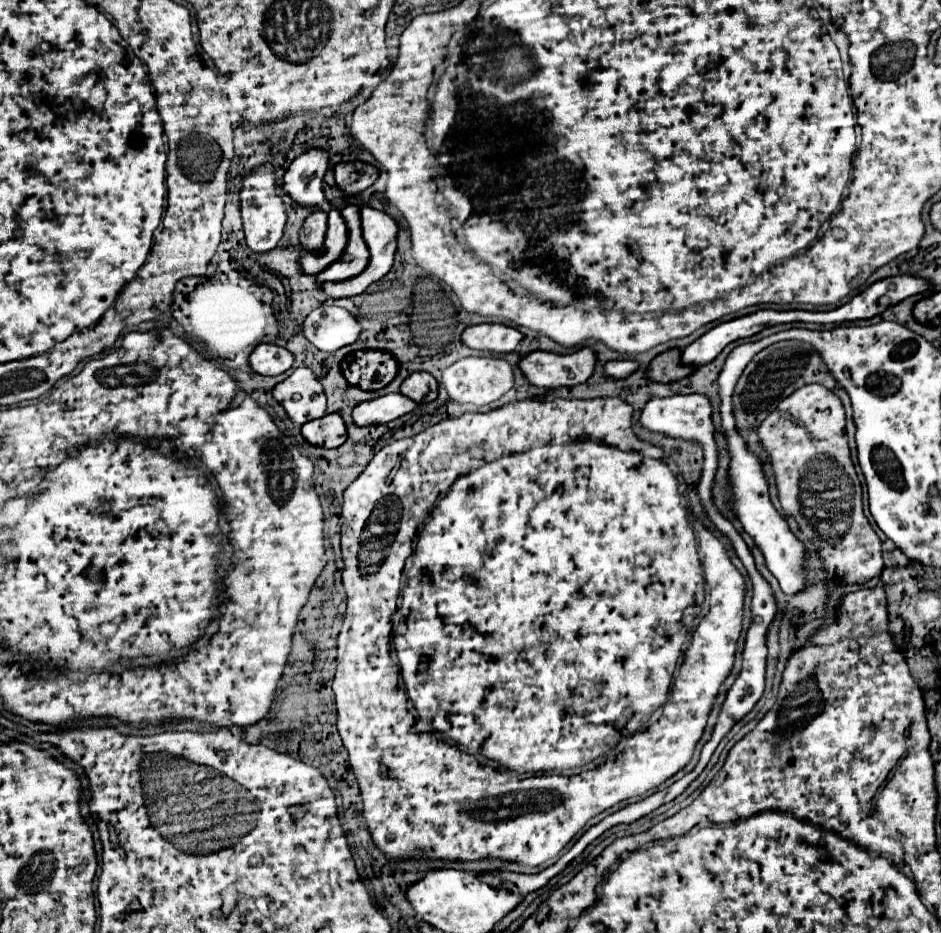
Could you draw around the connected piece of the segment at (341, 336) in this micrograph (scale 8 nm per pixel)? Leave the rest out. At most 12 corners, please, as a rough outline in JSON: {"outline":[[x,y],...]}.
{"outline":[[338,306],[312,310],[302,326],[318,350],[338,350],[360,334]]}

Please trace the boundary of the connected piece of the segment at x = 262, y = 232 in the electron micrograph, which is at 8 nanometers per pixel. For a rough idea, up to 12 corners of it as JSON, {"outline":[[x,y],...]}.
{"outline":[[260,168],[240,192],[246,244],[268,252],[282,238],[280,180]]}

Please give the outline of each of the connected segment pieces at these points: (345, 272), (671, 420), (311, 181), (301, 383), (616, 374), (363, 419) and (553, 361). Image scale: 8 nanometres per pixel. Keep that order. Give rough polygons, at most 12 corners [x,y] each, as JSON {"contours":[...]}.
{"contours":[[[344,206],[348,244],[336,262],[316,274],[318,286],[360,274],[368,248],[360,234],[360,208]],[[702,394],[652,398],[640,426],[704,450],[696,484],[712,508],[718,450],[712,408]],[[308,150],[284,172],[282,190],[300,206],[332,210],[322,192],[328,158]],[[296,368],[272,396],[302,426],[326,414],[314,372]],[[632,360],[604,364],[604,376],[628,378],[638,364]],[[402,394],[360,402],[356,426],[392,422],[418,404]],[[536,350],[518,368],[532,386],[586,382],[596,354]]]}

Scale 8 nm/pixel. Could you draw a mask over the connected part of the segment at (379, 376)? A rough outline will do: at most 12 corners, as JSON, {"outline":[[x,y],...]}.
{"outline":[[358,350],[342,360],[350,386],[380,390],[396,376],[388,352]]}

